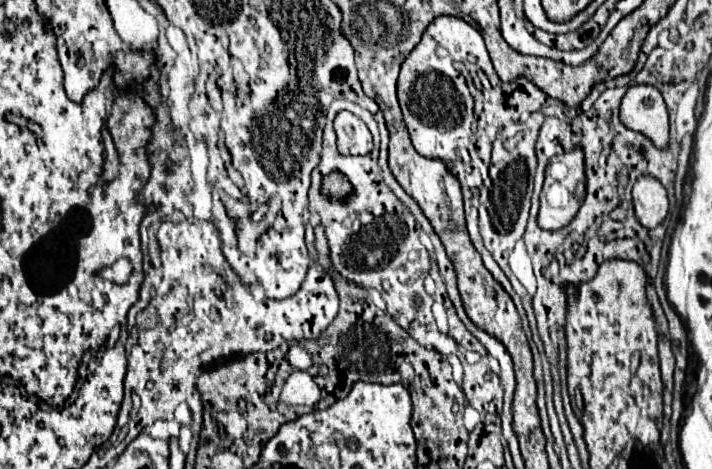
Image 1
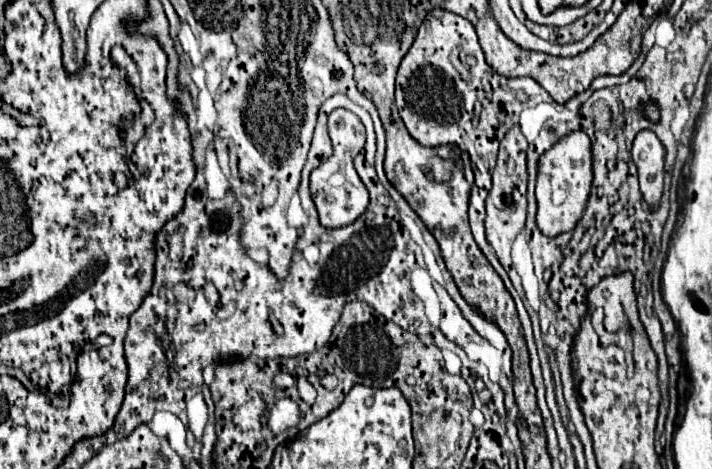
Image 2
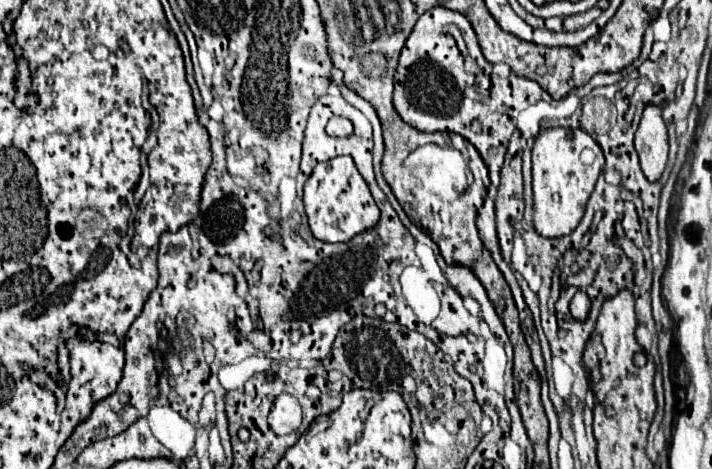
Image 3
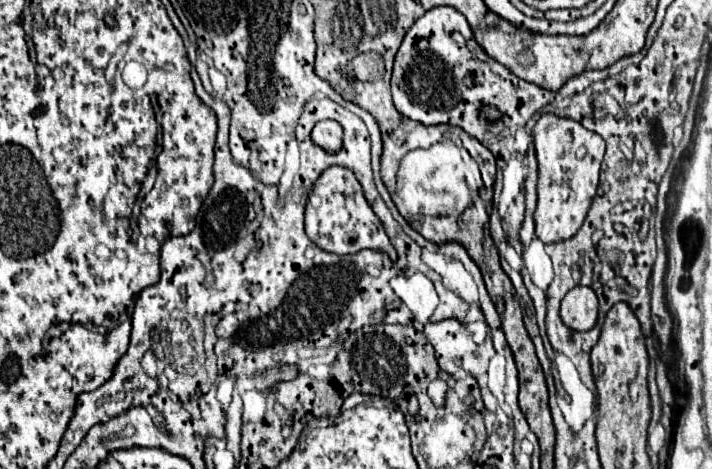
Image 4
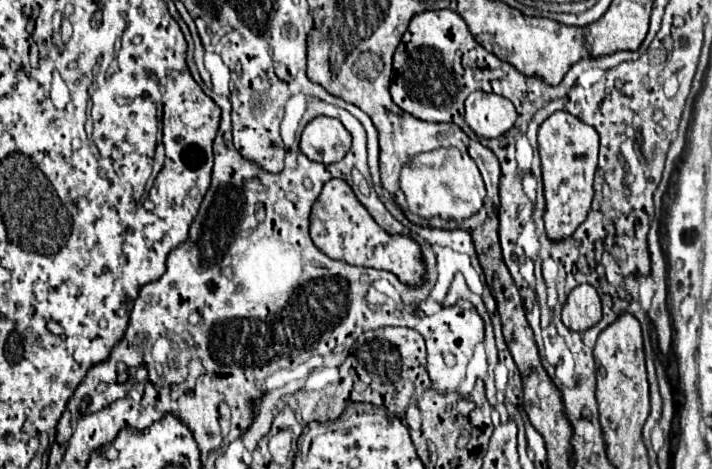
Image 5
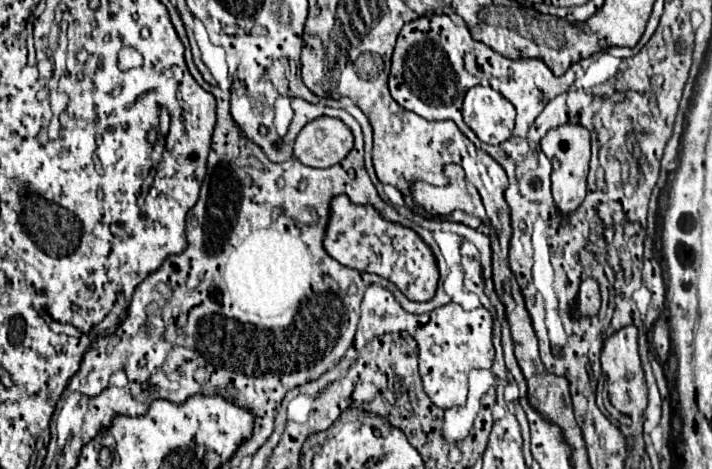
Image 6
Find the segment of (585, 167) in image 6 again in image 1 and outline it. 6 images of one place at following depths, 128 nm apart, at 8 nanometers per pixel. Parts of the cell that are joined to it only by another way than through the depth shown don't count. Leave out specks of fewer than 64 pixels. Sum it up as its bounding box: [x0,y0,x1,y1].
[538,148,586,230]

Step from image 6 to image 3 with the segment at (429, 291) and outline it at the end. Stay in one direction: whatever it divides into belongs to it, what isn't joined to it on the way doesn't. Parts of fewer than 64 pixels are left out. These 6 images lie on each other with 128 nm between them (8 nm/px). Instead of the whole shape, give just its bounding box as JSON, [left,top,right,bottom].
[304,156,380,242]

